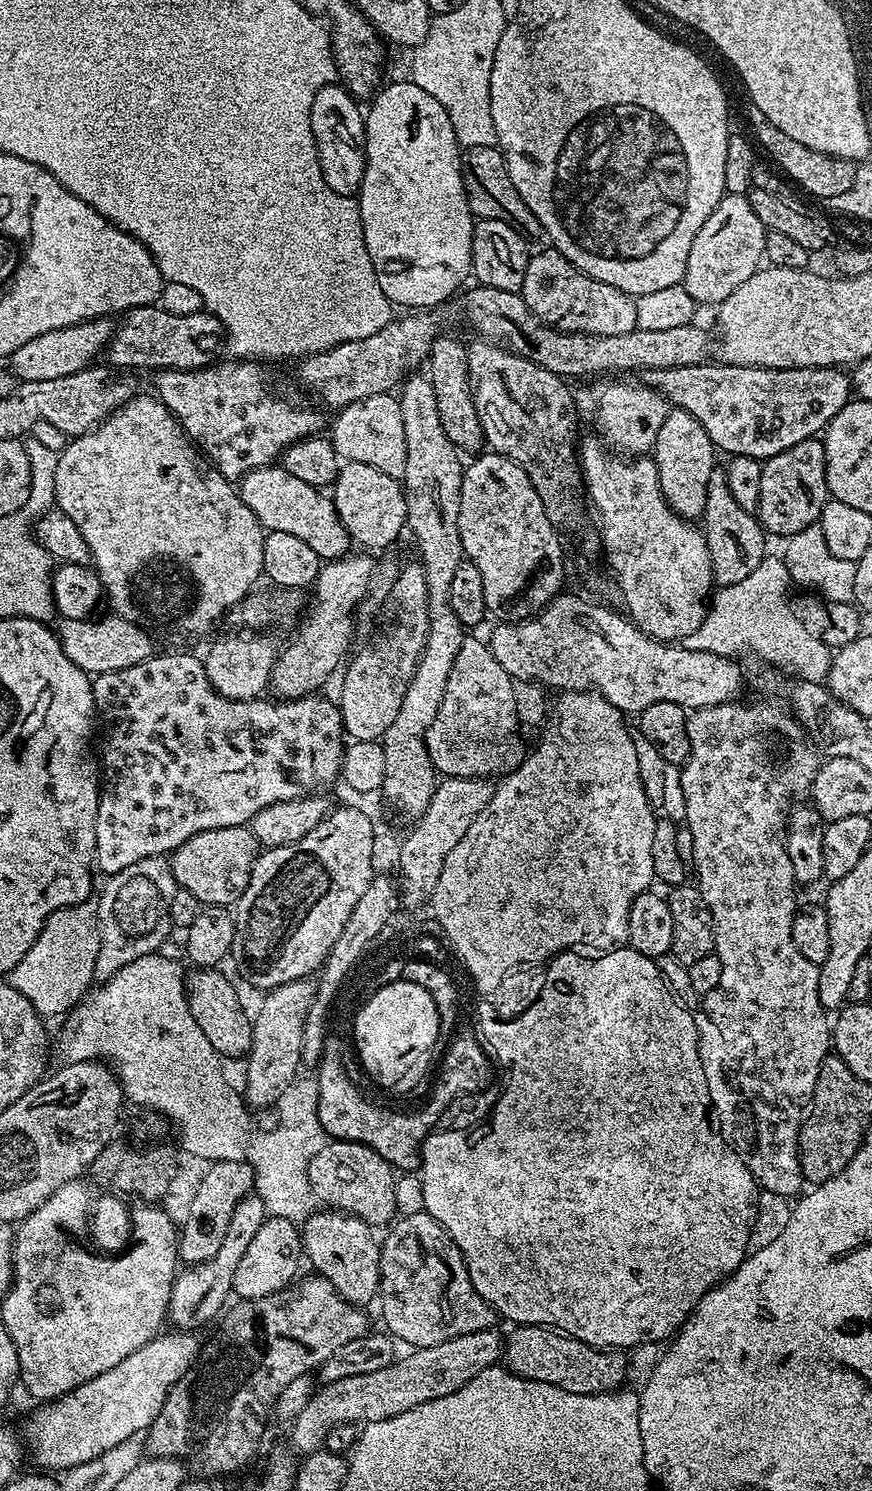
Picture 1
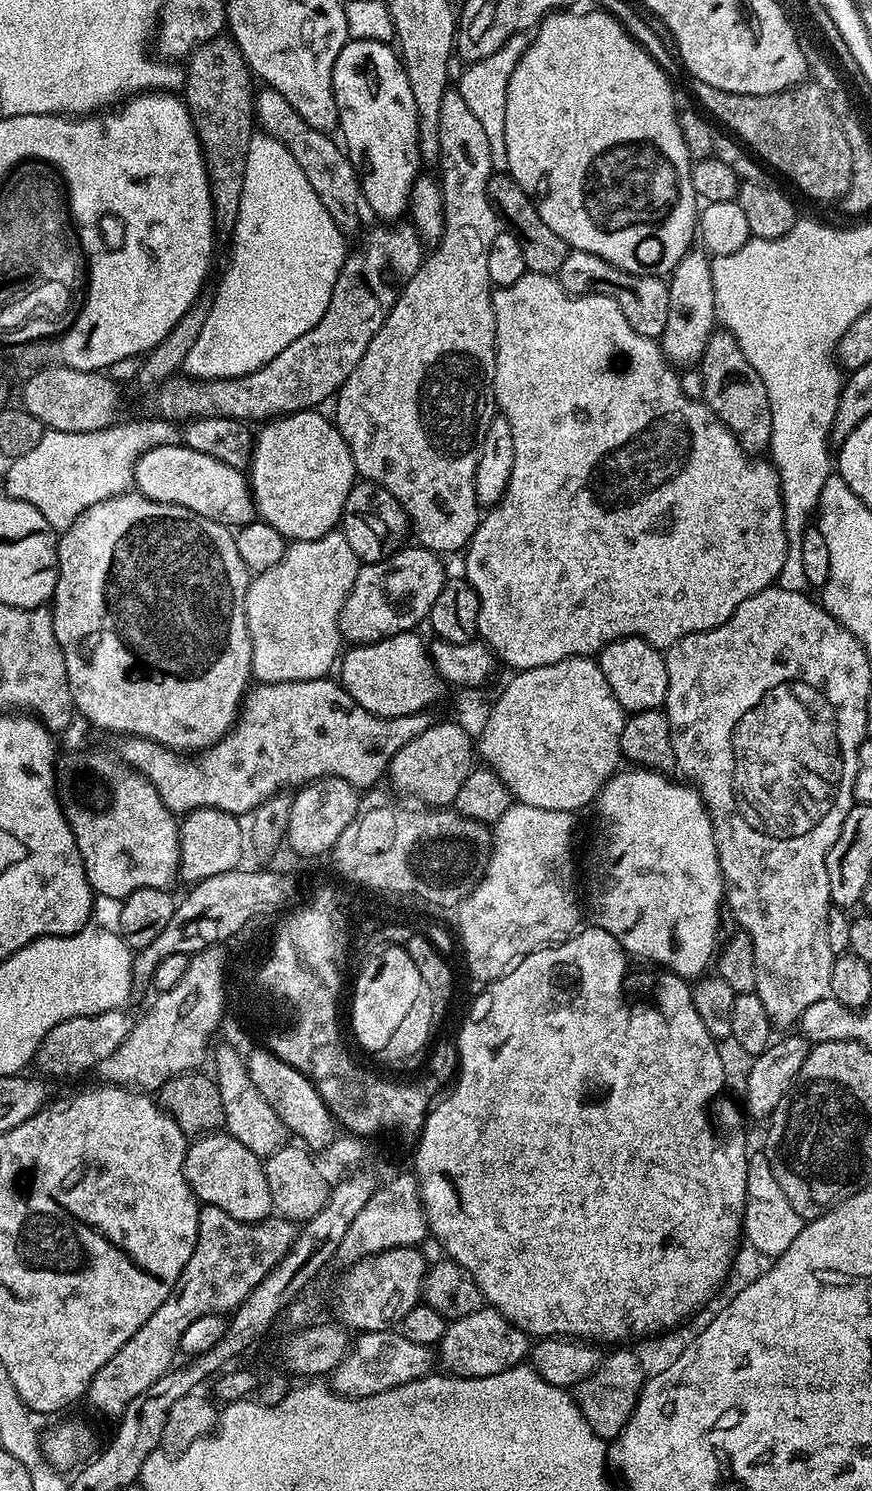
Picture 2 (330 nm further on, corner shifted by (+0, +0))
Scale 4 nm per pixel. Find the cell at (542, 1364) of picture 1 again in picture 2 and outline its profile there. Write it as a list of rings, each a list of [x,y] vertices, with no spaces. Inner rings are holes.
[[[612,1350],[612,1352],[601,1359],[600,1364],[594,1370],[594,1374],[590,1374],[581,1384],[576,1385],[574,1389],[574,1399],[582,1410],[582,1418],[586,1418],[586,1422],[590,1426],[590,1430],[594,1435],[600,1437],[605,1442],[611,1442],[619,1436],[620,1432],[628,1424],[632,1412],[636,1408],[636,1403],[640,1397],[640,1392],[644,1389],[646,1383],[645,1374],[638,1364],[638,1359],[630,1350],[624,1352],[616,1352],[620,1350]]]

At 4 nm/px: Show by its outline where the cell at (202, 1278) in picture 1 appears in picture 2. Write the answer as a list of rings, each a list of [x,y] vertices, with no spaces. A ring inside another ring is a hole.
[[[204,1134],[193,1139],[184,1154],[184,1176],[193,1196],[204,1204],[218,1206],[218,1210],[226,1210],[230,1218],[238,1218],[247,1224],[266,1219],[273,1207],[261,1157],[246,1150],[246,1146],[233,1136],[216,1135],[220,1134]]]

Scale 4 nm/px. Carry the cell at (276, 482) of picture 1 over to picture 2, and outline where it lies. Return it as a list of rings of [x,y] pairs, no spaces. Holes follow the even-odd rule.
[[[189,448],[184,452],[184,460],[188,462],[186,468],[182,468],[184,480],[182,482],[170,482],[168,490],[164,488],[164,496],[170,498],[170,504],[181,505],[198,514],[200,517],[209,518],[227,528],[239,528],[255,521],[255,501],[247,475],[239,468],[227,466],[218,462],[208,454]]]

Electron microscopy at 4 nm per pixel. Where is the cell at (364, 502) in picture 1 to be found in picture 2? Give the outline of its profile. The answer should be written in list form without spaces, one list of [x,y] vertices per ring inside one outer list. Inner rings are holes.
[[[309,410],[306,412],[291,412],[289,416],[278,416],[274,420],[269,420],[263,425],[264,428],[254,436],[254,443],[252,445],[252,458],[250,461],[250,485],[252,491],[252,498],[255,501],[255,511],[258,513],[259,519],[268,523],[270,526],[278,530],[280,535],[288,542],[295,542],[297,540],[317,540],[322,538],[327,532],[333,531],[340,523],[340,515],[346,506],[346,494],[350,494],[353,484],[358,479],[358,473],[350,450],[346,446],[346,442],[342,438],[342,434],[336,428],[335,423],[331,419],[328,420],[320,413],[320,410]]]

